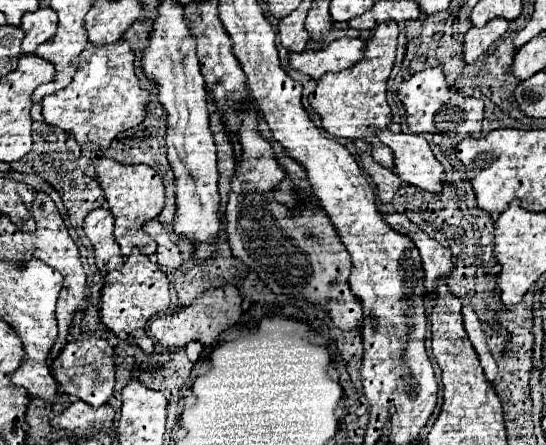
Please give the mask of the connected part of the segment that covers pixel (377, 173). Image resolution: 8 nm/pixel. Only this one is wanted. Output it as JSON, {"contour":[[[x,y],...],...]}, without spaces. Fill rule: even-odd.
{"contour":[[[367,148],[363,154],[361,154],[361,162],[363,162],[363,168],[365,172],[371,176],[375,188],[377,188],[377,196],[381,202],[391,202],[397,188],[399,188],[399,176],[383,166],[379,166],[373,158],[371,158],[371,150]]]}

